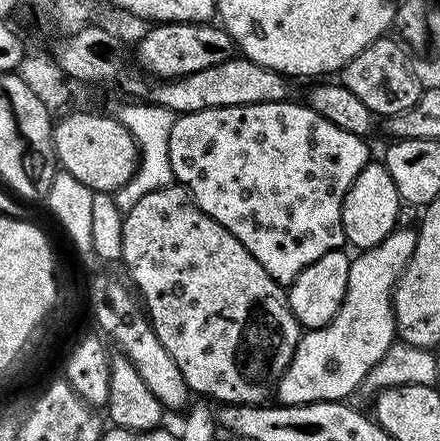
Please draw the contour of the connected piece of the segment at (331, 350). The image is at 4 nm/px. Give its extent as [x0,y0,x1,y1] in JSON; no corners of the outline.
[277,227,418,405]

